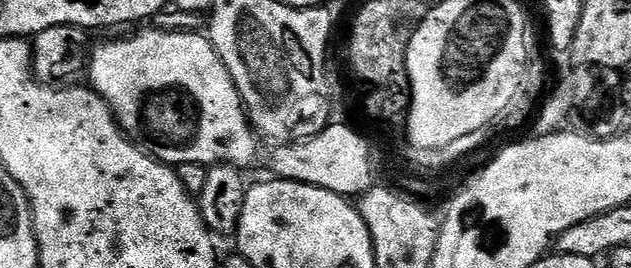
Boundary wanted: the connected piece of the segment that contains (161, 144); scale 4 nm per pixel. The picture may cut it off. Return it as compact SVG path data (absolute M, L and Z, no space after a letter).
M153 26L145 28L145 32L136 32L125 40L108 40L97 48L95 45L87 61L86 76L92 79L91 87L110 106L120 129L164 164L245 166L250 163L261 141L248 121L240 92L211 39L199 31L164 32Z

